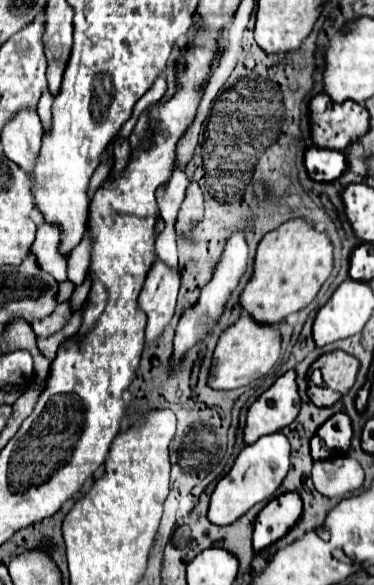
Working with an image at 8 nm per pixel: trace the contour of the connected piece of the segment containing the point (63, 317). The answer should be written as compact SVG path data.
M65 300L59 304L59 310L55 310L55 314L51 314L51 318L45 318L41 322L33 322L31 328L37 334L37 338L49 338L53 334L57 334L71 318L73 310L71 310L71 302Z

